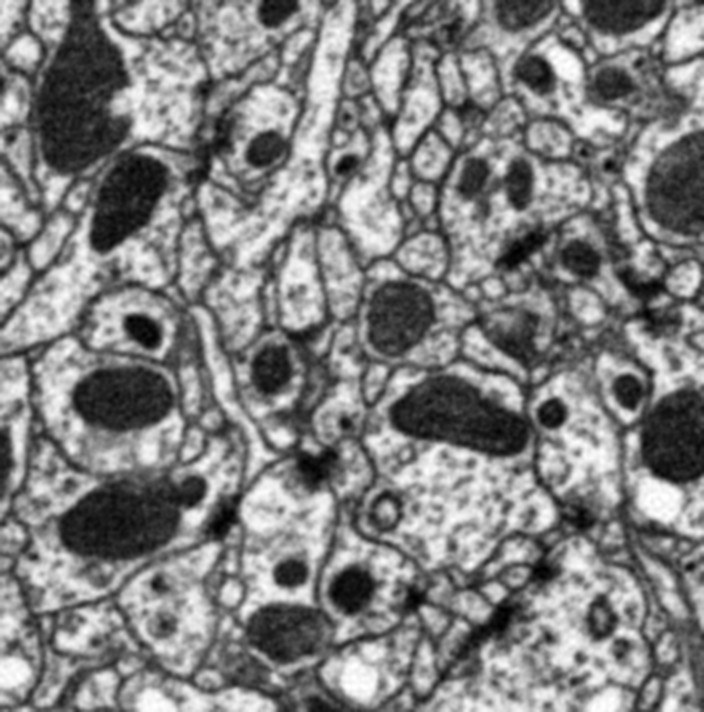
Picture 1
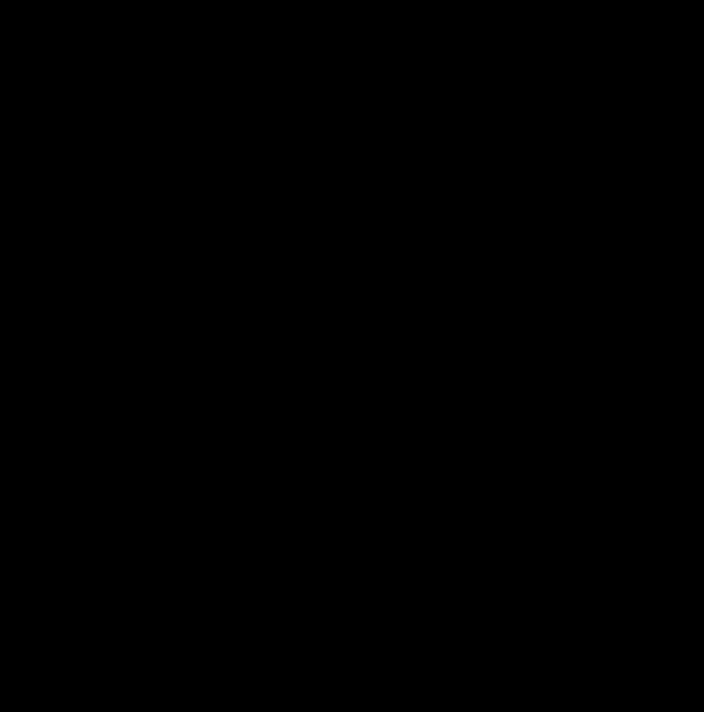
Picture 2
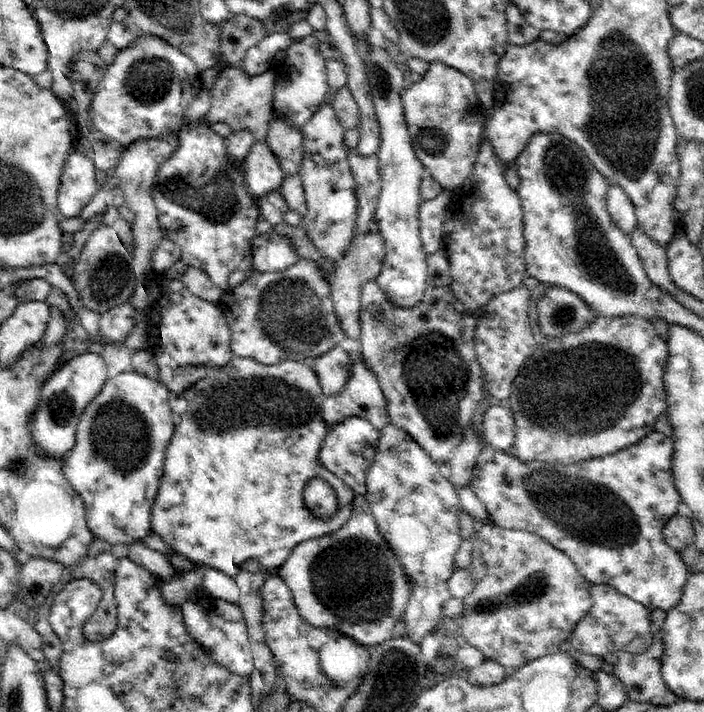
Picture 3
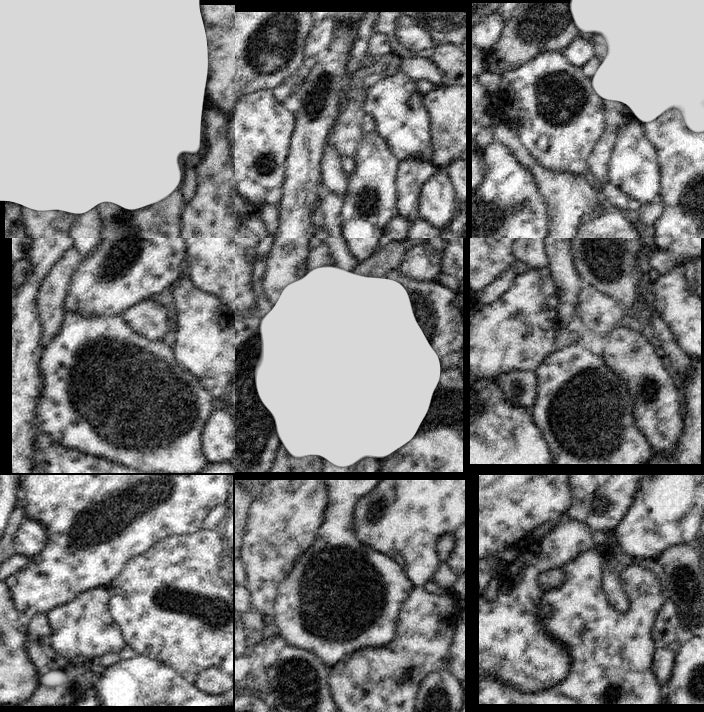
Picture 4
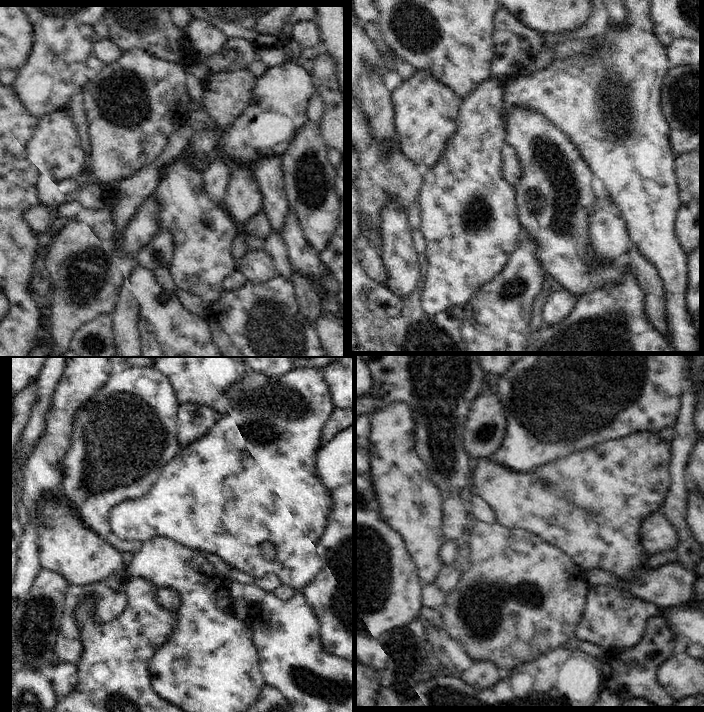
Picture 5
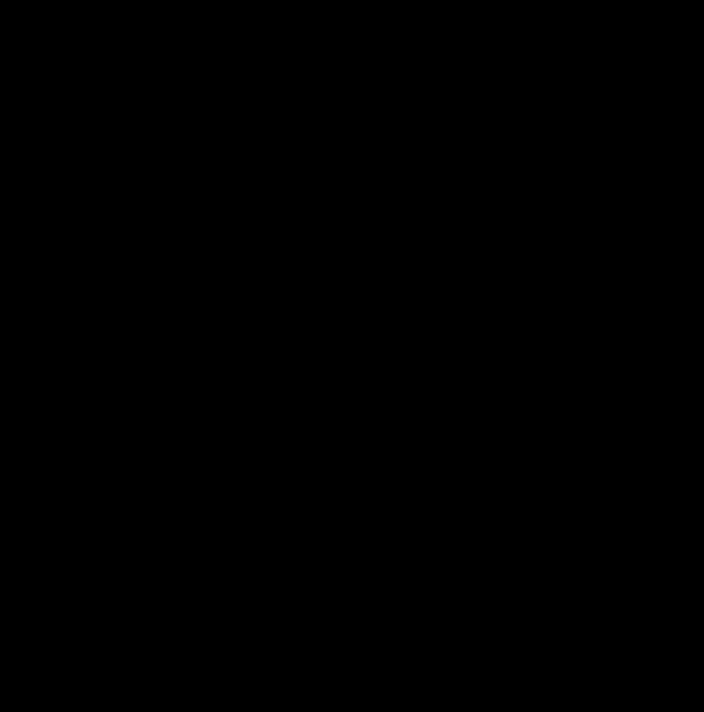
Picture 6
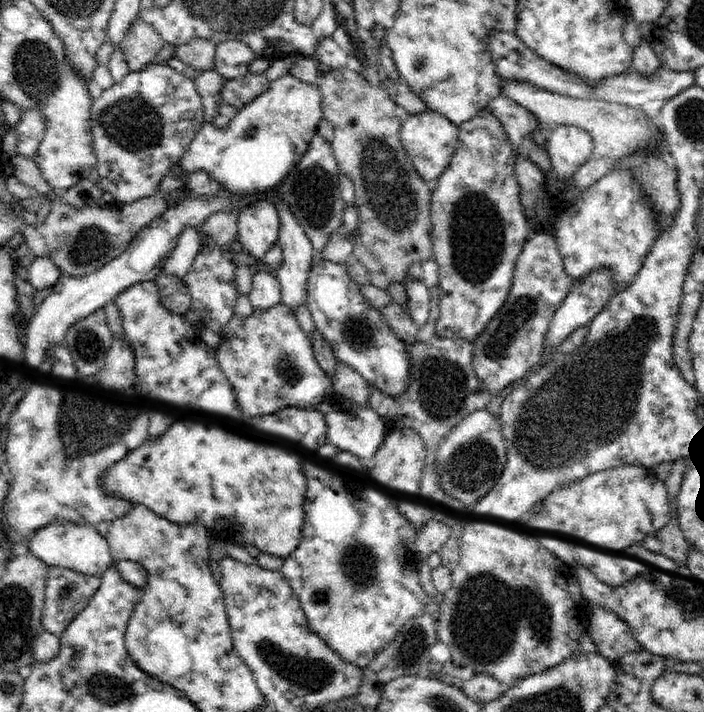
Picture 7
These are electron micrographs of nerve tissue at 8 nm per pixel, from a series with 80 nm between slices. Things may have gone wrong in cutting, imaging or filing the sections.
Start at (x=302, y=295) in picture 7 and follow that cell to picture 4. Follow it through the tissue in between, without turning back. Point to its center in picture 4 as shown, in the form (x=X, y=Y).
(x=411, y=175)

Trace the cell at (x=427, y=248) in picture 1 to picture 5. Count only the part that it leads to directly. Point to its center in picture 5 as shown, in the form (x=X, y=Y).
(x=257, y=266)

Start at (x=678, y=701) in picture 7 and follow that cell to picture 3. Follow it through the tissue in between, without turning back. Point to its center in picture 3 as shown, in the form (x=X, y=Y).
(x=702, y=637)

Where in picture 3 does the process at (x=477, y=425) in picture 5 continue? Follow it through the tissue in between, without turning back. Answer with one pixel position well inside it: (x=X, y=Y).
(x=499, y=432)

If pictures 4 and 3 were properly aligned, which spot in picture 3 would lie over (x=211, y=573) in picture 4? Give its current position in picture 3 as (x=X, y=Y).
(x=487, y=570)

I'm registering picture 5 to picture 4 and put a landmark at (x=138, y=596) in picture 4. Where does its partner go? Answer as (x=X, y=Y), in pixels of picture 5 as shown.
(x=560, y=587)

